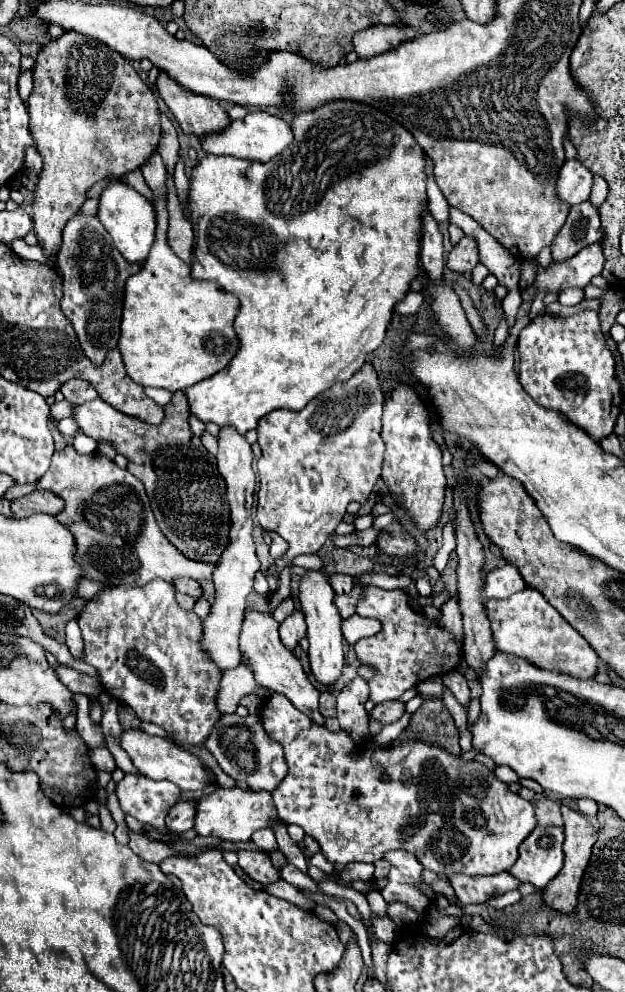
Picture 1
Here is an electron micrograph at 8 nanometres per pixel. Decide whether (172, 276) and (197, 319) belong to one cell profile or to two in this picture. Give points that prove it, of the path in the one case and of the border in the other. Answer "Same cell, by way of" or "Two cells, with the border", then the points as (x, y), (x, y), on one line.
Same cell, by way of (187, 297)

